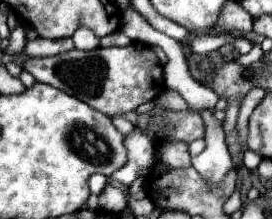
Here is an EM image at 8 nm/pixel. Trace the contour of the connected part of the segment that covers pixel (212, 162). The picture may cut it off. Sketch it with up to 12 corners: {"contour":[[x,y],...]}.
{"contour":[[199,110],[205,124],[205,150],[193,168],[219,184],[233,168],[221,124],[213,110]]}

